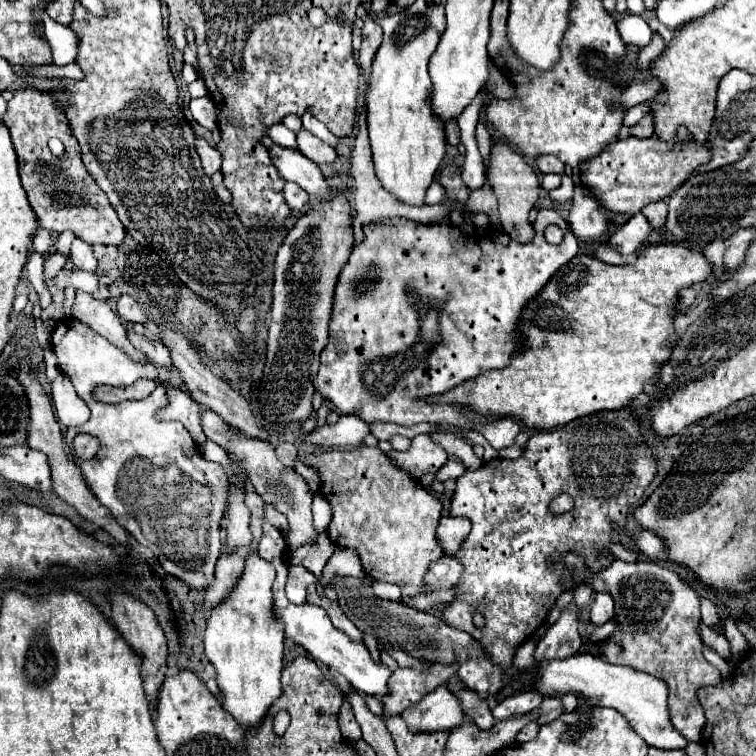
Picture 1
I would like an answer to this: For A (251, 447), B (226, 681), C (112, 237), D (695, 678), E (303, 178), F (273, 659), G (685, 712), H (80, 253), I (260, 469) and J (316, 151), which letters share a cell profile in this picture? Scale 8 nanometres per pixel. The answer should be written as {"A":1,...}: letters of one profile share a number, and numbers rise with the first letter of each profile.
{"A":1,"B":2,"C":3,"D":4,"E":5,"F":2,"G":4,"H":6,"I":1,"J":7}

